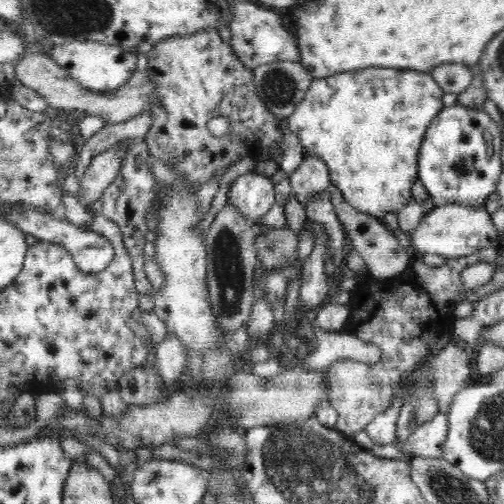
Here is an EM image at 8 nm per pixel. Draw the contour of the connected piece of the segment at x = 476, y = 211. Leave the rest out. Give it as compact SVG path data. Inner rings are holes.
M446 204L435 207L424 214L420 226L415 224L413 232L409 234L415 255L421 257L426 254L439 254L447 258L458 258L474 254L482 248L490 248L492 245L500 245L502 237L499 235L496 225L490 219L490 213L486 207Z

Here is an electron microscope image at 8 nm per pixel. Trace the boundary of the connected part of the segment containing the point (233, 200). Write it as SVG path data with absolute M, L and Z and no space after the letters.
M245 173L239 176L227 192L228 203L237 208L244 218L254 222L264 216L275 202L274 183L268 176Z

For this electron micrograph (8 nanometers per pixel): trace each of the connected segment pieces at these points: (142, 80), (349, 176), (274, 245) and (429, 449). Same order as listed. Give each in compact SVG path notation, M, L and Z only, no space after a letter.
M37 49L28 51L19 61L15 60L15 77L28 88L46 98L52 109L80 110L88 115L100 116L107 124L118 124L149 111L152 98L156 98L155 82L150 80L147 69L136 72L117 90L110 92L91 92L75 81L66 70L58 66L54 59Z
M370 67L362 70L348 71L340 74L329 75L326 78L313 79L310 89L301 104L290 116L286 118L287 127L292 134L300 139L302 146L306 149L306 154L310 157L318 157L327 164L329 170L329 180L334 186L337 186L344 200L348 201L350 206L356 210L368 213L373 217L380 218L388 212L399 213L408 202L413 200L412 184L418 180L418 150L420 144L424 140L426 130L430 126L430 122L442 112L444 104L442 101L443 91L440 85L434 81L432 75L426 72L418 72L417 70L404 70L394 68L376 68Z
M272 229L264 236L257 236L255 247L257 250L257 259L262 263L266 270L287 269L297 258L298 235L288 229Z
M439 412L428 422L412 432L412 436L400 444L404 458L443 458L444 442L448 436L447 413Z

